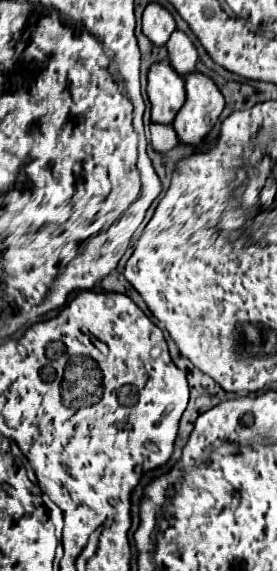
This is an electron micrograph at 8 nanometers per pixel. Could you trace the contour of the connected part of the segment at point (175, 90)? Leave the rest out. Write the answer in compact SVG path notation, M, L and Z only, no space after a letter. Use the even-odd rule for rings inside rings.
M167 61L155 63L149 71L147 95L151 101L151 121L173 125L177 111L185 103L185 81L173 73Z

